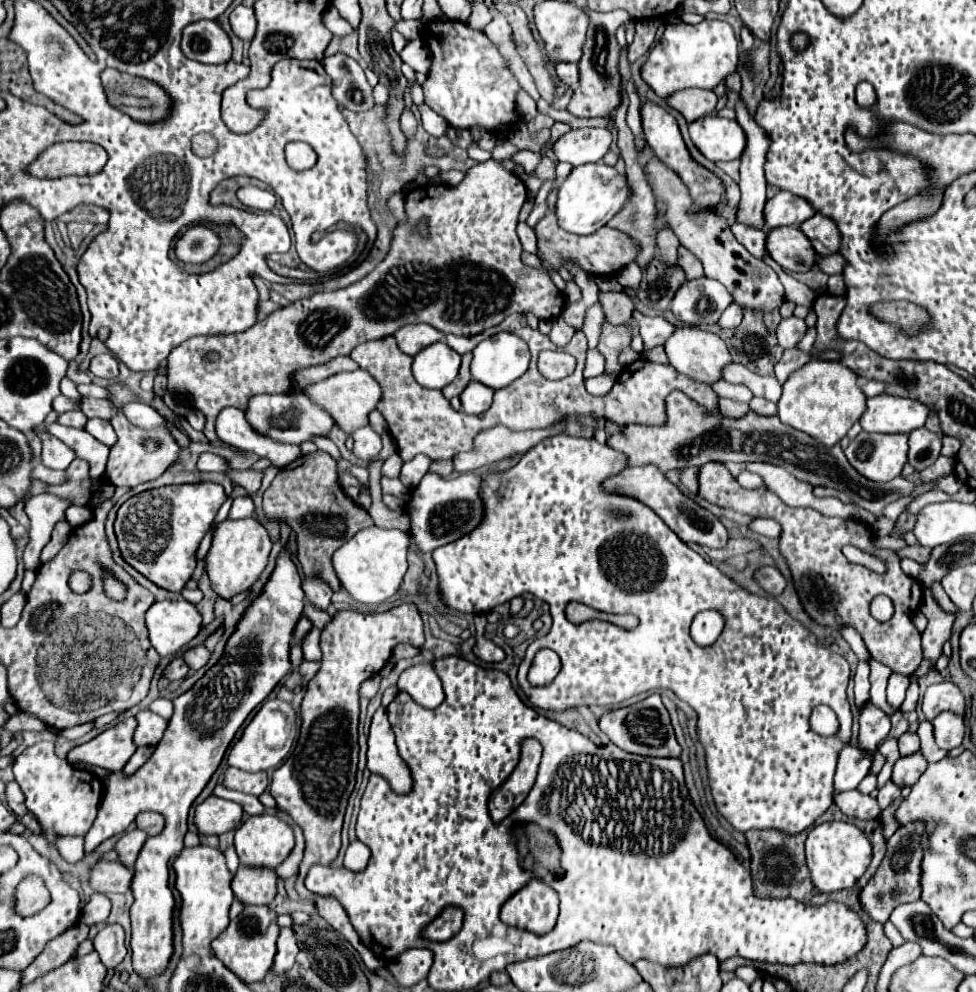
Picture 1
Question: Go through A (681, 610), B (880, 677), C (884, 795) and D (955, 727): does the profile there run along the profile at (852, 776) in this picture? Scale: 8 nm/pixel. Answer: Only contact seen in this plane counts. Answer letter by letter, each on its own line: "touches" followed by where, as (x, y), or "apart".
A: touches (835, 768)
B: apart
C: apart
D: apart

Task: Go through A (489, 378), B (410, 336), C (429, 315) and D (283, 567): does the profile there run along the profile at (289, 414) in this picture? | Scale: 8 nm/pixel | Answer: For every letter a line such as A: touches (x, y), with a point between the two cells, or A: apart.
A: apart
B: apart
C: touches (263, 393)
D: apart

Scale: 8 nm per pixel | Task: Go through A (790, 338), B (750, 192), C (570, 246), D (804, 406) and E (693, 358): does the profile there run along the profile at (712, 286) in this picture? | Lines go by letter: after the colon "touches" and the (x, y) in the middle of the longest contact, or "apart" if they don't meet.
A: apart
B: apart
C: apart
D: apart
E: touches (695, 326)

